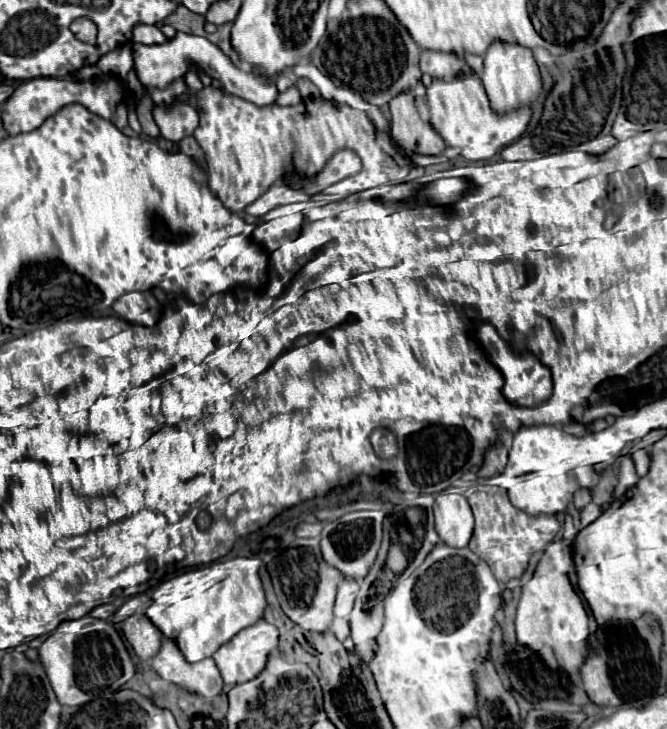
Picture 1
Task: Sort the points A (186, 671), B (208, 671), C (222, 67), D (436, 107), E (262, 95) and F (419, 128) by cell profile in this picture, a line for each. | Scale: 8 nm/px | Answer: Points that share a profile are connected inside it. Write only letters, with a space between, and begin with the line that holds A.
A B
C E
D
F

